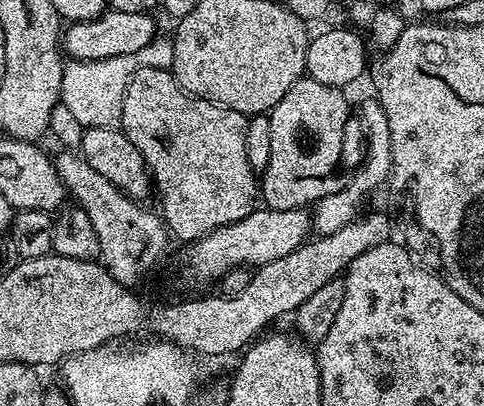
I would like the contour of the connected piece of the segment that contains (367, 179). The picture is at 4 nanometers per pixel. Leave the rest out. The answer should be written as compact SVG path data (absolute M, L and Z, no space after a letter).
M369 95L369 98L361 105L361 125L369 129L365 137L373 141L373 150L369 153L369 158L362 163L355 175L345 184L330 192L327 196L321 197L314 202L311 211L311 227L318 235L330 234L339 231L340 227L346 226L362 212L362 205L365 199L380 186L381 188L388 182L390 172L393 169L391 159L391 131L387 127L387 111L378 103L376 96Z

